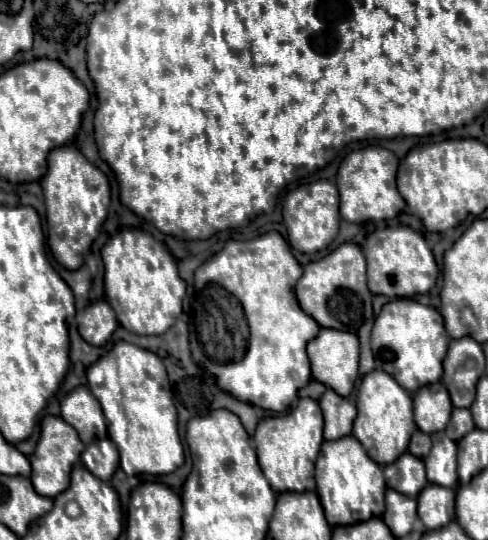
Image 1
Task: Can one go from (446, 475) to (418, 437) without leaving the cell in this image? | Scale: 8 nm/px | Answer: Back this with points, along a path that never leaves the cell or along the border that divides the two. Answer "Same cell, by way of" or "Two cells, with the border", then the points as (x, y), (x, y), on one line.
Two cells, with the border (423, 460), (431, 452), (432, 437), (430, 436), (430, 434)

